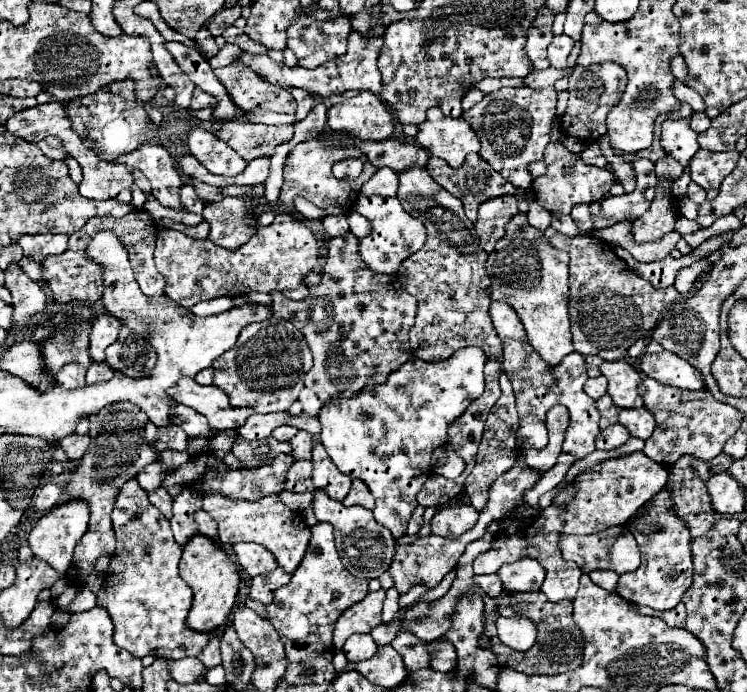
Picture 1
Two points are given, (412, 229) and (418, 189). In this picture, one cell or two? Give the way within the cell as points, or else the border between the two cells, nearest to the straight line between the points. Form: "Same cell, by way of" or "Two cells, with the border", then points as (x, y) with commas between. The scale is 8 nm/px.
Two cells, with the border (397, 274), (400, 271), (401, 265), (413, 253), (420, 251), (426, 241), (425, 225), (403, 209), (398, 196)

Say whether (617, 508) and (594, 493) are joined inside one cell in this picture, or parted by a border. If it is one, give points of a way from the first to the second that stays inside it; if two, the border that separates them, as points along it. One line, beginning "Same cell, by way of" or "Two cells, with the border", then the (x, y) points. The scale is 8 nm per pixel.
Same cell, by way of (601, 503)

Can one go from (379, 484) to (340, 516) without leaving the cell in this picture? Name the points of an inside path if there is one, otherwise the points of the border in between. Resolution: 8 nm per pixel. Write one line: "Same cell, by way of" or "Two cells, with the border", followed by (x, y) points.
Two cells, with the border (372, 510), (375, 521), (377, 521), (377, 523), (380, 523), (383, 527), (386, 527), (386, 530), (389, 530), (390, 534), (396, 540)

